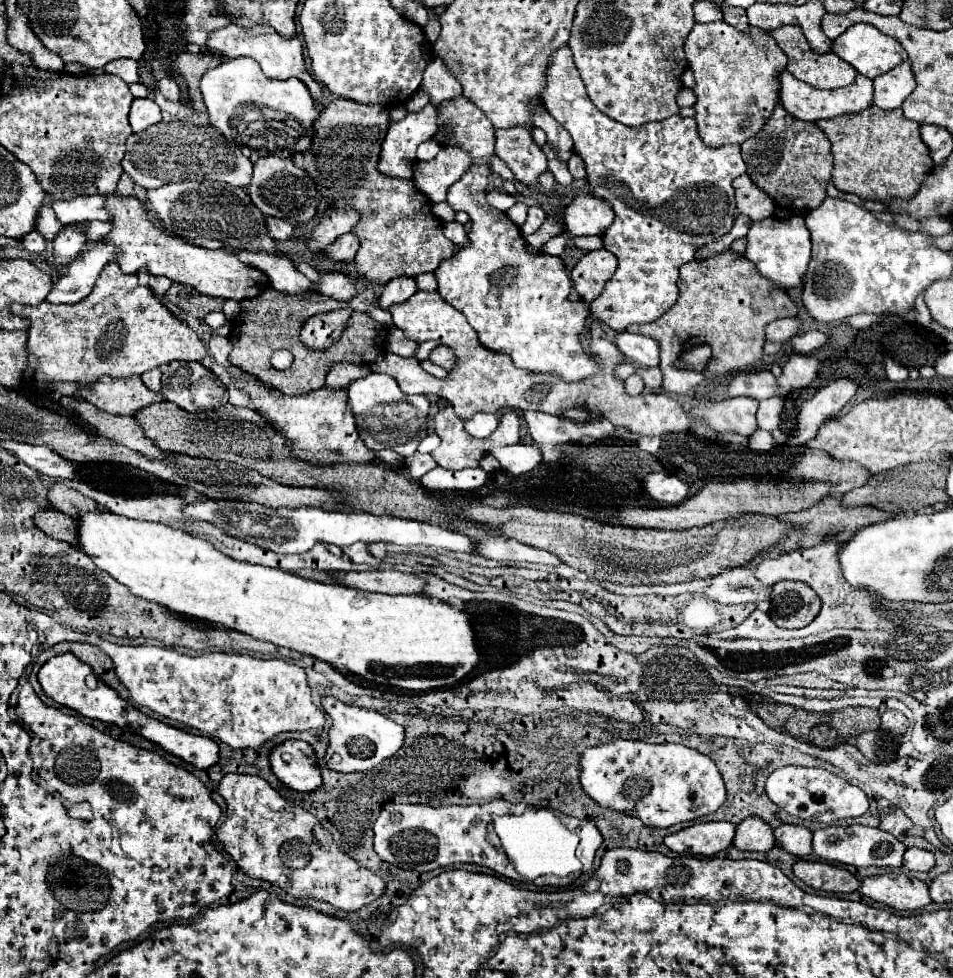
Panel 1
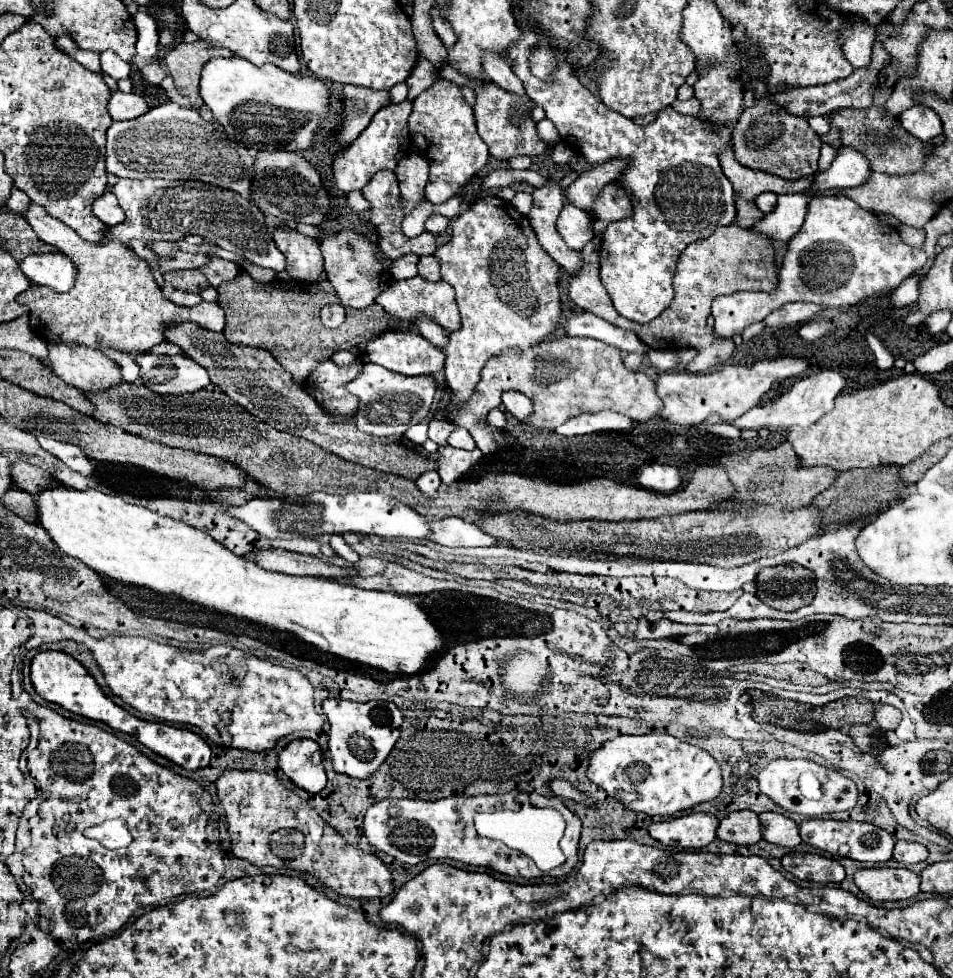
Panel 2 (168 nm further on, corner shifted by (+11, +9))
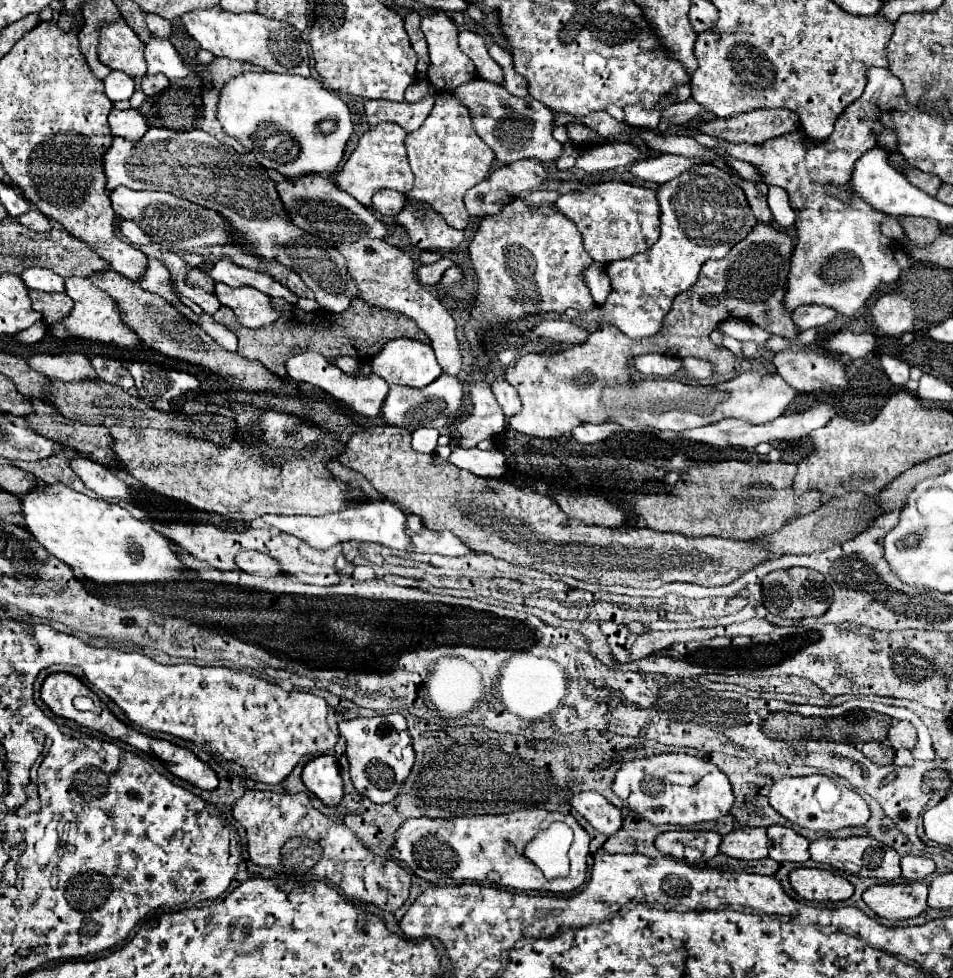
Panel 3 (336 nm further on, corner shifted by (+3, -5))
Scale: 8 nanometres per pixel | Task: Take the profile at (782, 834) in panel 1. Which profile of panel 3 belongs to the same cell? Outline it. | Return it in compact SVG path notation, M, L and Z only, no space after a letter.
M769 826L769 858L777 862L807 862L809 860L809 842L797 834L793 828Z

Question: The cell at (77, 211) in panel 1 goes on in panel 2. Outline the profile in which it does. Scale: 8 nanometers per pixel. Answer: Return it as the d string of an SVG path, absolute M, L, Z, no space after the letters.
M105 192L101 198L97 198L93 202L93 214L103 220L107 226L117 226L121 222L125 222L125 212L121 210L115 194Z

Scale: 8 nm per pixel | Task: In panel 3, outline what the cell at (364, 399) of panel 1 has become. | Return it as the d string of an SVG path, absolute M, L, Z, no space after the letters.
M441 374L433 384L425 386L425 388L401 388L401 386L393 384L393 386L389 386L389 392L383 400L381 416L383 416L385 424L405 428L405 430L409 428L409 432L415 432L421 426L439 430L449 422L449 418L461 406L463 394L465 394L465 384L459 382L459 378L449 376L449 374Z

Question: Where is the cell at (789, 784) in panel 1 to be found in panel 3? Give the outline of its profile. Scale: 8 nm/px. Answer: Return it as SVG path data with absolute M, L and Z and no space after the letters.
M829 776L781 778L769 790L769 804L789 822L815 832L819 830L831 832L845 826L863 826L869 820L869 808L865 800L855 790L835 782Z

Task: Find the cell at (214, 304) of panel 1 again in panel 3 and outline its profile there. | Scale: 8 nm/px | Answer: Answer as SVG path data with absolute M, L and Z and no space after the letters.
M193 268L193 270L187 274L185 284L187 284L187 286L193 286L193 288L203 288L203 290L207 290L207 292L213 292L213 286L215 286L215 282L209 280L201 268Z

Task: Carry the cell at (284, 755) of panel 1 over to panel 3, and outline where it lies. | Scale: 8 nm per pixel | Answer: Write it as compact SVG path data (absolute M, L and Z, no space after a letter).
M317 756L309 760L303 768L301 780L325 806L337 806L343 798L343 780L335 756Z

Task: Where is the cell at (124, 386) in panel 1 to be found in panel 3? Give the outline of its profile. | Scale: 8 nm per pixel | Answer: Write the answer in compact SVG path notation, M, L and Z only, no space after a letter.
M37 354L29 358L29 366L47 376L49 380L59 382L83 382L99 380L91 360L85 354Z

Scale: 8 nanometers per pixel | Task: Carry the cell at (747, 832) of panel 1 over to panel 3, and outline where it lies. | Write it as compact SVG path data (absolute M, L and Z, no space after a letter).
M741 828L723 836L719 850L739 860L759 860L769 852L769 838L765 828Z

